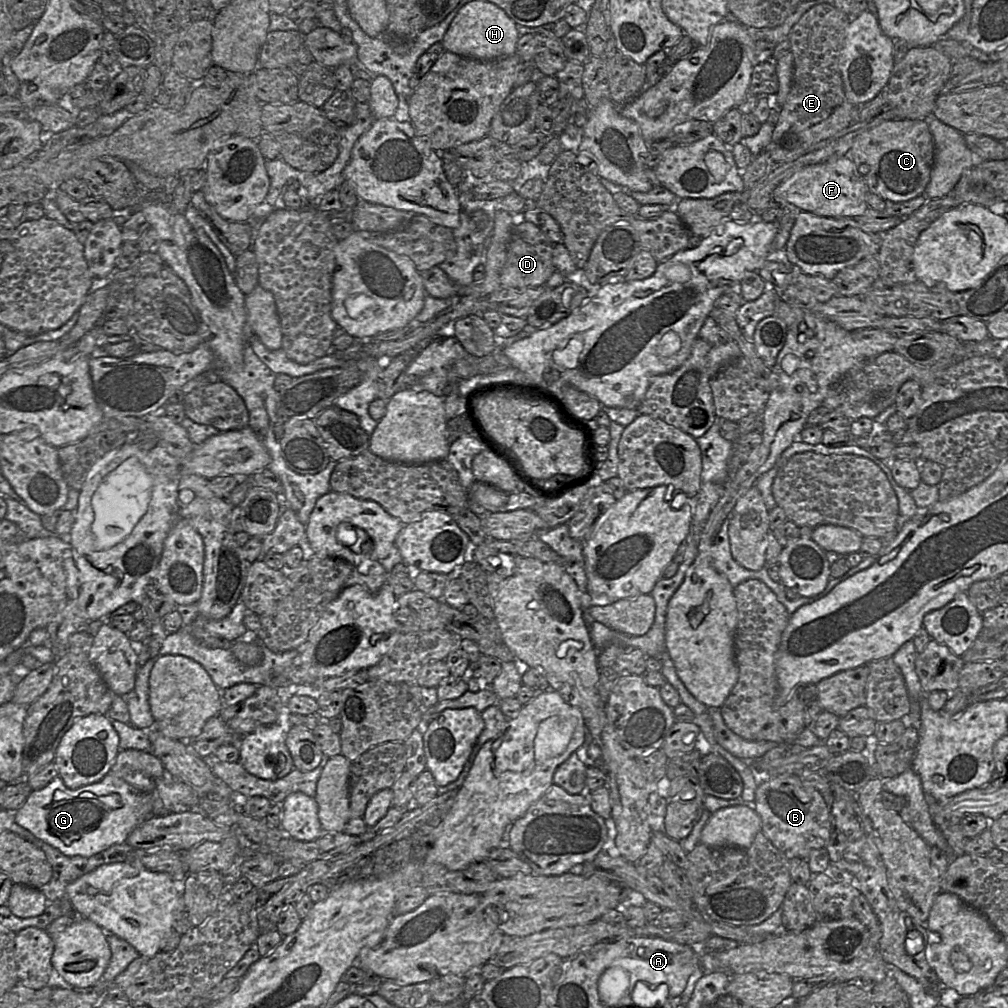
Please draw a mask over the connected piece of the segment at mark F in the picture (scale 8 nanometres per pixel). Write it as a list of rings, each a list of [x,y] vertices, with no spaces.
[[[847,155],[801,168],[782,181],[773,191],[773,201],[789,203],[800,211],[825,217],[861,216],[867,210],[868,186],[854,161]]]

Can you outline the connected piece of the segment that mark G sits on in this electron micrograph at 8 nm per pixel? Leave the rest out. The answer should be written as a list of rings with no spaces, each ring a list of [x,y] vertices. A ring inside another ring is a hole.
[[[111,771],[99,782],[76,790],[67,788],[60,777],[55,777],[46,787],[30,793],[25,803],[15,811],[15,821],[35,837],[68,857],[91,857],[114,844],[125,843],[129,834],[151,817],[185,812],[192,807],[198,807],[199,798],[200,794],[194,788],[176,780],[167,772],[162,778],[156,780],[156,788],[151,793],[143,793],[134,789],[123,779],[113,775]]]

